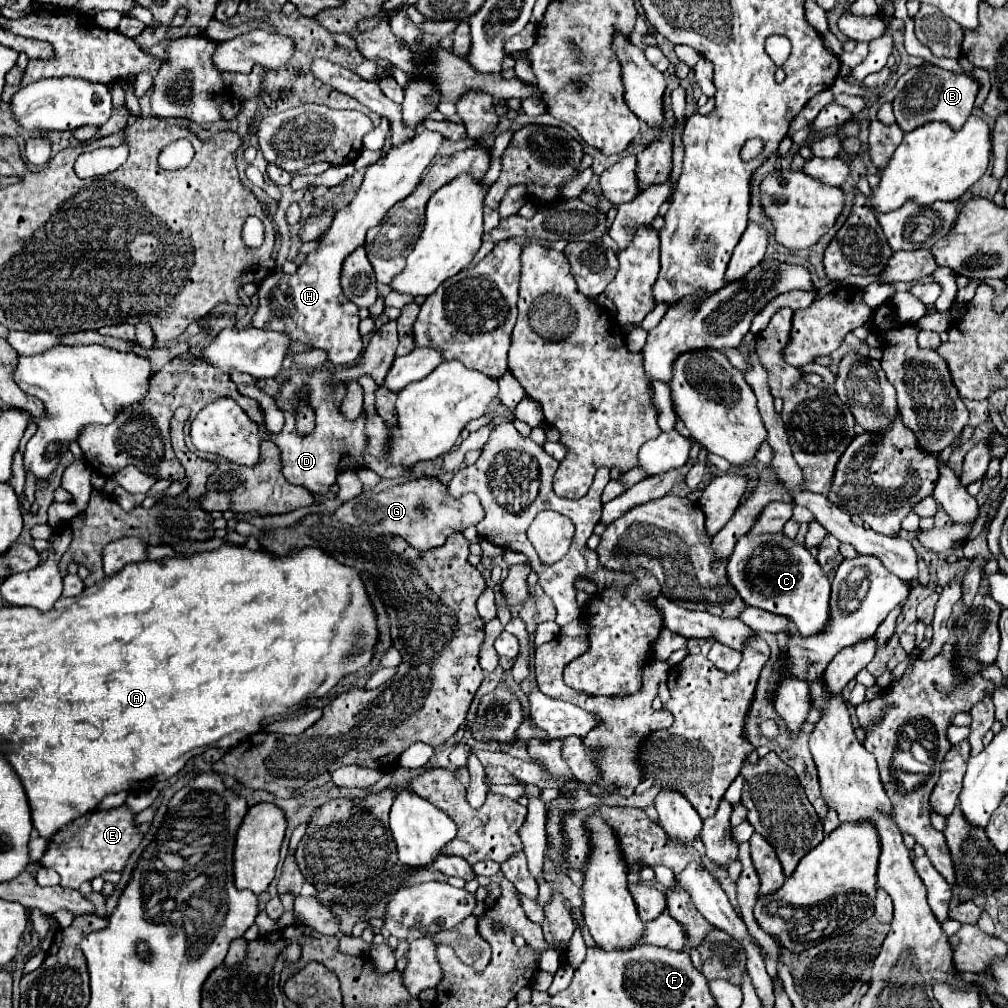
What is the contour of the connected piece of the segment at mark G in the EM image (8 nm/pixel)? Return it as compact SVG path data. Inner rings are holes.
M417 478L399 486L391 486L381 492L363 492L361 496L345 502L335 510L335 516L341 522L347 522L355 528L375 532L375 534L393 534L405 538L417 550L429 550L443 546L443 542L453 532L463 532L467 526L483 520L483 508L475 494L467 494L461 500L455 500L447 494L447 488L439 478ZM425 504L425 512L417 512L417 506Z

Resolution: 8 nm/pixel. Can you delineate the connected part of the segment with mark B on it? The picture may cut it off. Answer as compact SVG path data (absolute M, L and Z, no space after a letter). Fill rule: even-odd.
M929 66L915 80L911 80L905 86L905 90L893 100L893 110L895 110L897 124L903 128L903 132L911 132L917 126L923 126L927 122L941 120L941 122L951 124L951 128L959 130L965 124L965 120L969 118L971 110L973 110L977 92L979 92L979 82L973 76L955 74L955 72L943 70L939 66ZM915 96L931 96L931 102L925 108L921 108L921 110L913 110L913 108L907 106L907 100L915 98Z

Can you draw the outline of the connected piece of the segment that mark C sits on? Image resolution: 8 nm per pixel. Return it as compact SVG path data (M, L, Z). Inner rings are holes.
M781 532L763 534L755 538L741 536L729 558L727 570L729 580L739 590L739 596L747 602L747 606L755 606L791 618L793 626L797 626L797 630L805 638L825 632L831 620L831 582L827 580L817 560L797 540L785 538Z

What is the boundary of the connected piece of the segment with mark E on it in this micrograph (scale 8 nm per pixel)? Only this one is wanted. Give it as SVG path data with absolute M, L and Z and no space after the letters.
M127 806L101 810L101 812L95 810L85 814L83 818L77 818L77 822L67 824L63 830L59 830L59 836L51 840L51 848L43 856L43 866L53 868L61 876L61 886L77 890L81 882L97 878L103 870L121 872L131 852L139 846L141 838L143 834L137 832L137 824L133 822L133 814L127 810Z

